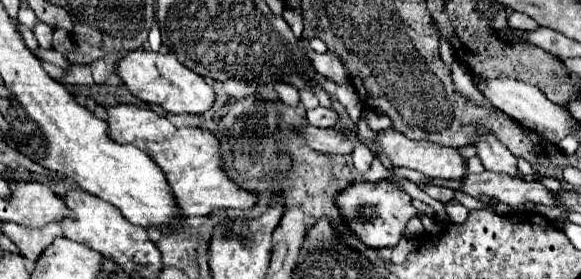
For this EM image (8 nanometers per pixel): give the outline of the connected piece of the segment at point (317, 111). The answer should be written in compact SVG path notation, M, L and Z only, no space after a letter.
M315 107L315 109L309 109L307 111L307 121L315 127L333 127L337 123L337 113L333 109L325 109L325 107Z

